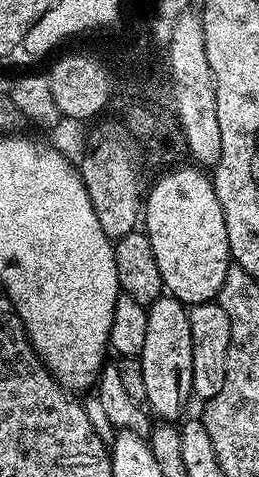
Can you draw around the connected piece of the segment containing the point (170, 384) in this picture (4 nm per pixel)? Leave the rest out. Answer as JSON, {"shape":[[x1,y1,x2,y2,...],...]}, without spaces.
{"shape":[[163,294,154,304,148,305,147,338,139,357,143,366,143,382,147,385,145,404,158,421,177,422,186,415,185,407,193,396,192,357,189,308,173,296]]}

